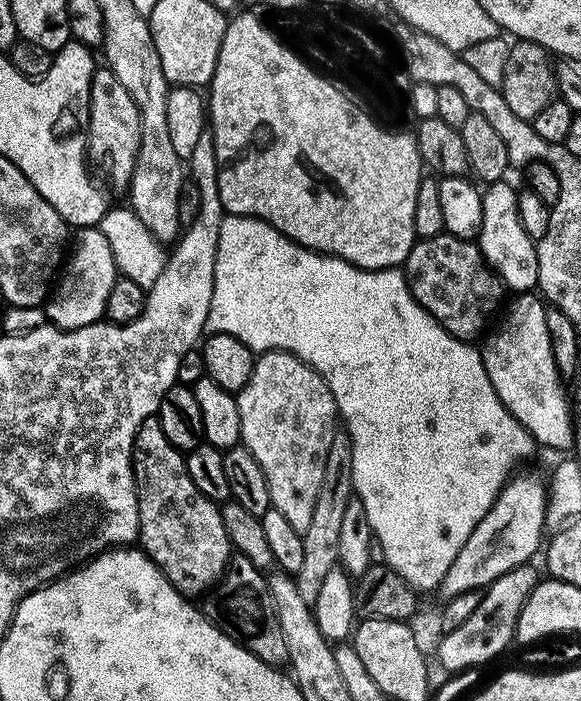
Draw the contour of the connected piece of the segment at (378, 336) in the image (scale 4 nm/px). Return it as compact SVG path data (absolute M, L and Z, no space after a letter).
M225 215L218 234L218 254L216 255L216 277L214 278L214 294L206 325L209 333L221 332L230 334L246 346L250 346L257 354L266 352L288 352L297 356L302 362L319 374L330 386L336 399L336 410L343 427L352 438L352 486L355 499L364 507L364 516L368 519L368 528L373 537L381 544L385 554L384 563L388 564L406 582L417 590L423 588L439 589L442 578L446 578L446 570L450 570L450 562L458 558L458 550L466 546L466 538L482 522L486 510L498 498L513 475L519 460L524 460L534 449L534 441L529 432L502 406L490 378L486 374L483 355L472 349L473 345L466 340L459 340L450 335L442 325L432 317L424 307L410 294L408 281L403 271L396 268L381 268L378 272L370 272L366 268L356 268L350 262L340 260L336 256L325 256L312 252L286 238L274 226L265 220L256 220L252 216Z

